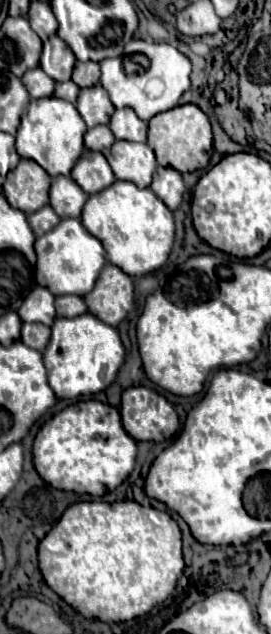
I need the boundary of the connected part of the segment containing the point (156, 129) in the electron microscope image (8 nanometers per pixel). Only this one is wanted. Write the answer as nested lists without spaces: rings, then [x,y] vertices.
[[[177,105],[169,111],[157,113],[149,121],[149,147],[155,151],[161,167],[173,167],[179,173],[197,171],[209,165],[213,153],[213,135],[207,115],[197,105]]]

